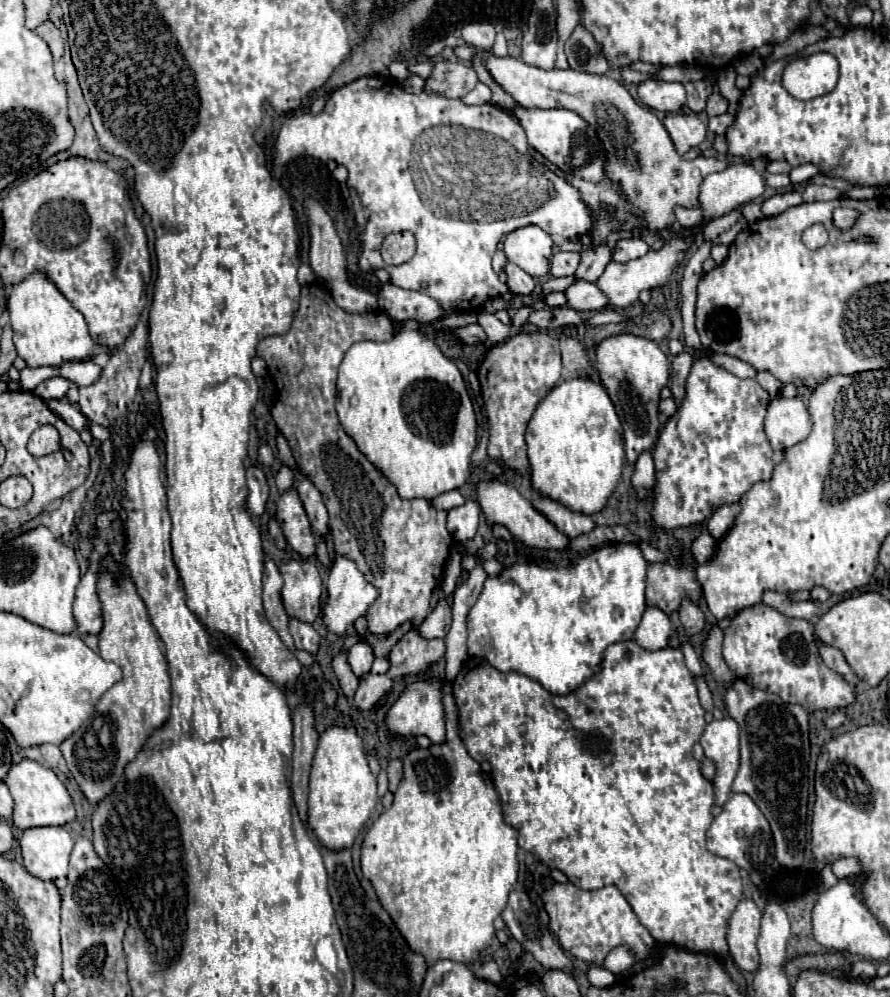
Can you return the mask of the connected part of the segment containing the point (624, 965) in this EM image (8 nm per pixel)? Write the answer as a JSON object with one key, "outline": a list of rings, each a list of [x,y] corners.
{"outline":[[[617,946],[617,948],[613,948],[613,950],[607,954],[603,966],[605,966],[607,970],[611,970],[613,974],[621,974],[621,972],[625,972],[627,968],[631,968],[633,962],[635,962],[633,954],[631,954],[625,946]]]}

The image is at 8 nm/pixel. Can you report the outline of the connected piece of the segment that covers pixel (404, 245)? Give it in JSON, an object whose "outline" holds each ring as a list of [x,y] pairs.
{"outline":[[[411,232],[389,234],[383,240],[381,256],[387,264],[403,264],[403,262],[411,260],[413,254],[415,254],[415,238]]]}

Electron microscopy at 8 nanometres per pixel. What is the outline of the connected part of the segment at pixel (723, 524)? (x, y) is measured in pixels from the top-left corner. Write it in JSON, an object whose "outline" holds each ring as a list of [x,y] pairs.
{"outline":[[[725,504],[725,506],[717,508],[707,522],[709,534],[719,542],[727,534],[727,530],[731,528],[731,524],[735,522],[737,514],[739,514],[739,504]]]}

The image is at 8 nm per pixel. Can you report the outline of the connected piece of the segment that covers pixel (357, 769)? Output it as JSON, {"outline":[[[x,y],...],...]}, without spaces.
{"outline":[[[333,726],[319,738],[307,800],[307,824],[323,848],[351,848],[357,834],[369,820],[377,804],[377,782],[367,766],[367,756],[361,746],[361,738],[353,728]]]}

